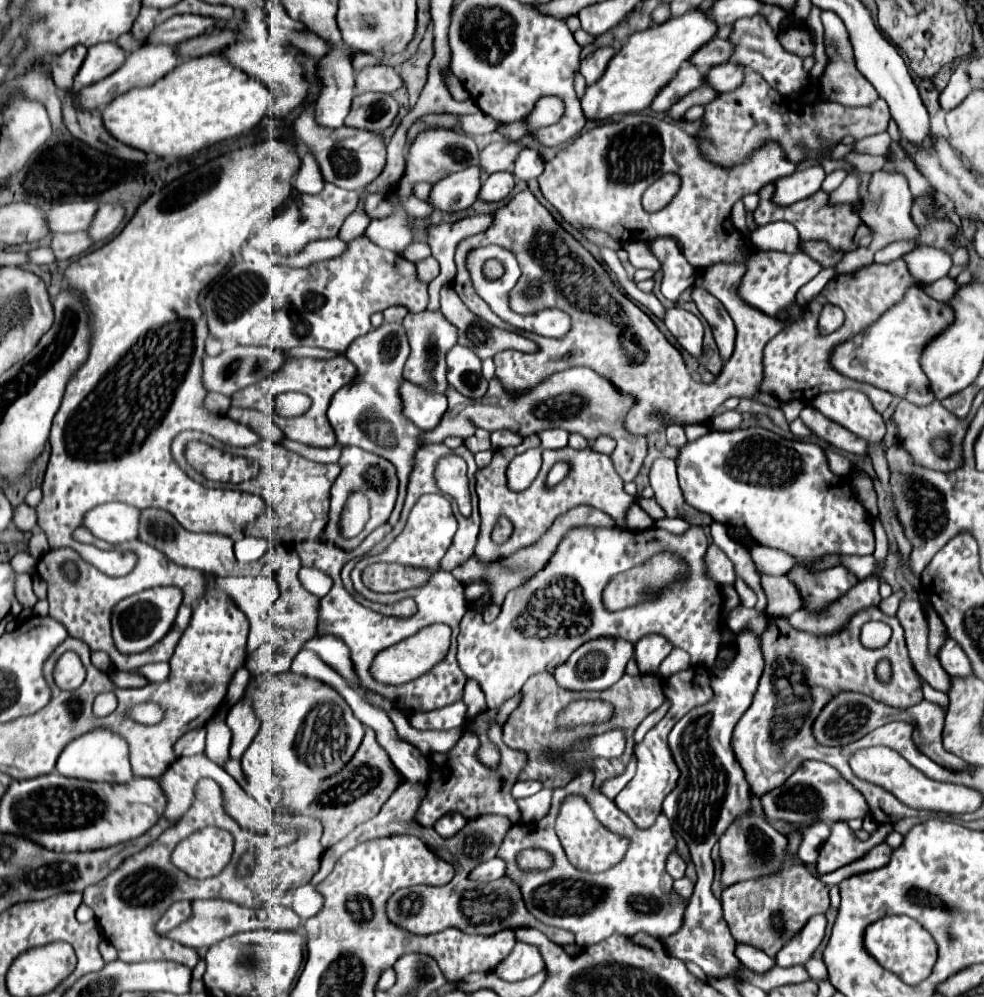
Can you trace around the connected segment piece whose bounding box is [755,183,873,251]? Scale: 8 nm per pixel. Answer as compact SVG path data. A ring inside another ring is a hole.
M767 183L763 189L759 189L759 205L755 209L755 223L757 225L767 225L771 221L789 221L797 227L799 231L799 237L803 241L827 241L833 249L845 249L845 251L851 251L851 249L857 249L859 247L859 239L865 237L865 235L873 235L871 233L871 227L867 227L863 223L861 217L857 217L853 205L831 205L829 203L829 195L825 191L819 191L815 195L811 195L809 199L803 199L803 201L797 201L789 207L779 207L775 203L771 203L771 195L775 191L775 185L773 183Z

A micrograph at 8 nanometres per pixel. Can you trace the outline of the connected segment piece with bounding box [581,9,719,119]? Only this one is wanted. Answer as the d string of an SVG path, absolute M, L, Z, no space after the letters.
M693 9L681 17L669 19L663 25L633 33L621 51L611 59L605 75L591 87L587 87L581 107L585 117L611 119L613 115L647 111L651 101L659 95L659 89L675 77L679 67L689 61L707 41L719 31L719 25L709 17L707 11Z

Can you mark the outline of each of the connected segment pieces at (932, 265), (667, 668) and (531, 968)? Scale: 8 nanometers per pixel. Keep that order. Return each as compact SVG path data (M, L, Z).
M923 245L917 247L915 251L911 251L909 255L905 255L903 259L907 261L913 279L919 281L921 285L927 285L927 283L947 277L949 269L953 265L951 255L947 251L923 247Z
M673 649L673 651L669 653L669 657L665 657L665 661L661 663L659 677L665 679L665 677L675 675L675 673L679 673L679 671L685 671L685 669L689 669L689 667L691 667L691 661L689 661L687 653L681 651L681 649Z
M519 941L515 945L515 949L511 951L511 955L505 957L505 961L501 961L495 967L497 977L505 979L505 981L521 981L539 971L543 971L543 957L541 957L539 949L535 949L533 945L527 945L523 941Z

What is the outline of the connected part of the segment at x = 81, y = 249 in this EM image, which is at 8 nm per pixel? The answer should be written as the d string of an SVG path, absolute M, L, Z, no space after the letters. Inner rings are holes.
M55 233L51 249L55 251L55 257L61 259L71 259L81 253L85 253L93 245L91 235L85 233Z

